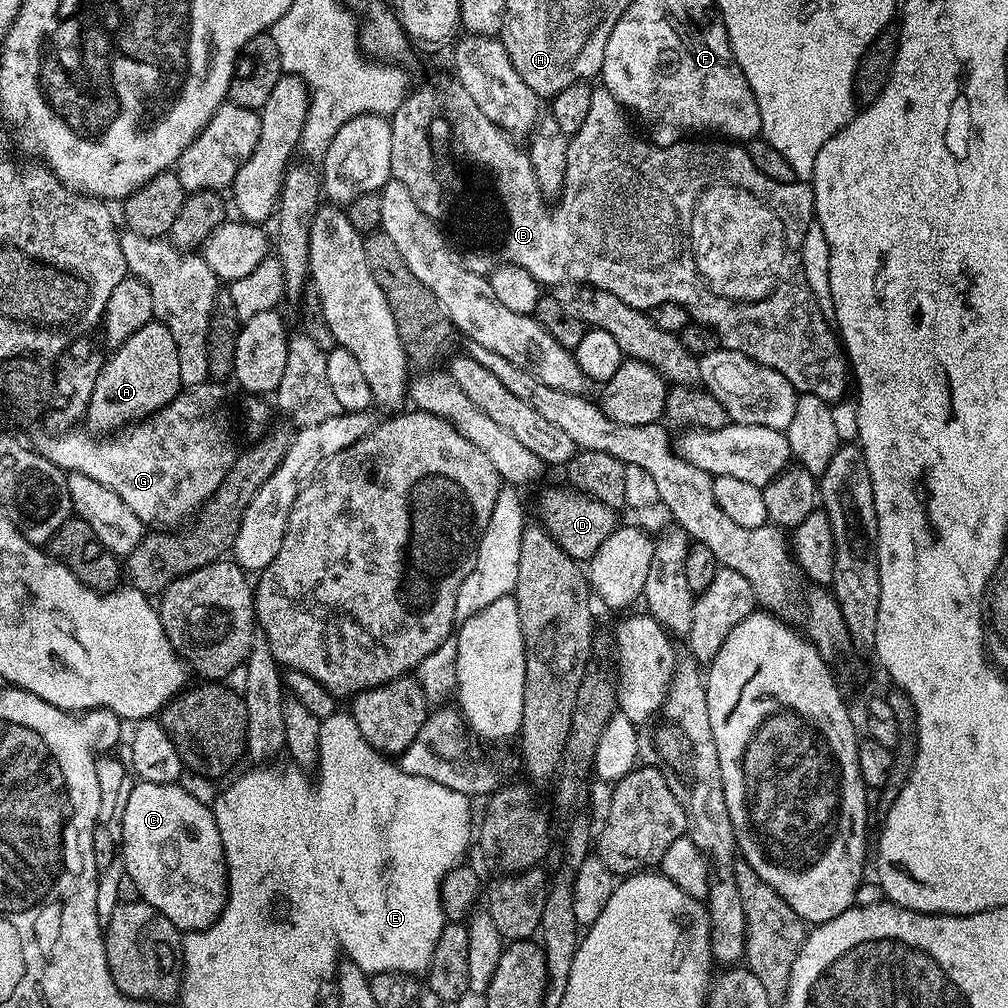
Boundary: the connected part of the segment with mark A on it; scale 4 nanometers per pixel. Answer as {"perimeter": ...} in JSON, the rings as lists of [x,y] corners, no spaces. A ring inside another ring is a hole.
{"perimeter":[[[151,322],[134,330],[111,355],[100,368],[86,413],[87,427],[96,434],[112,434],[135,421],[153,416],[182,390],[178,346],[174,346],[174,337],[164,324]]]}

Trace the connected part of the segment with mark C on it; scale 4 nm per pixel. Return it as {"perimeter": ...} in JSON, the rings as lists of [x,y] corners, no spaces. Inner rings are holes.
{"perimeter":[[[141,780],[127,789],[118,816],[118,850],[122,855],[128,877],[138,886],[140,899],[154,906],[174,926],[184,932],[201,932],[209,928],[222,914],[228,901],[228,867],[224,865],[222,838],[218,834],[212,809],[179,783],[159,784]]]}

